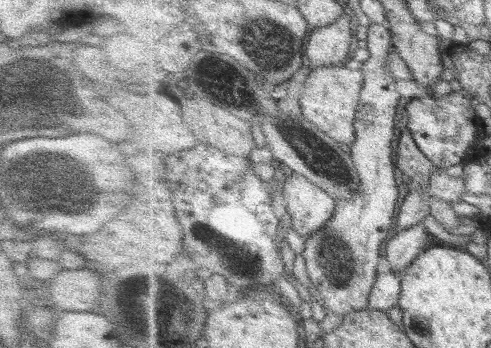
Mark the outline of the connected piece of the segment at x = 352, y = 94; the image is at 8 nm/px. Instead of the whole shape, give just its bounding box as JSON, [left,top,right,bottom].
[299,66,366,148]

